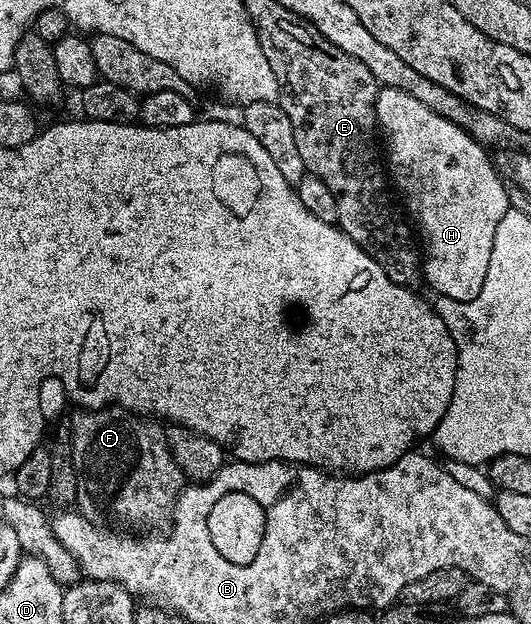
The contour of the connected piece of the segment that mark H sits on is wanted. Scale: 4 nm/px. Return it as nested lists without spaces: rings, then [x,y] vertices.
[[[381,87],[377,90],[377,102],[375,103],[375,115],[377,116],[377,128],[379,130],[380,136],[383,138],[383,153],[384,156],[387,158],[387,173],[388,176],[391,178],[392,184],[395,186],[396,192],[399,194],[401,192],[400,200],[403,202],[405,200],[404,208],[407,210],[409,208],[408,216],[412,218],[412,220],[415,222],[417,220],[416,228],[419,230],[421,228],[421,233],[423,236],[425,236],[425,245],[423,241],[423,281],[424,284],[427,286],[430,285],[431,288],[434,289],[434,294],[436,294],[437,297],[446,297],[447,299],[455,299],[456,301],[470,301],[471,299],[475,299],[475,295],[479,295],[479,291],[483,291],[483,283],[487,279],[487,267],[491,267],[491,247],[495,247],[495,230],[499,228],[499,219],[503,219],[503,215],[505,212],[508,211],[509,208],[511,208],[509,204],[509,189],[507,188],[506,182],[503,180],[500,173],[498,173],[497,168],[493,166],[493,158],[490,156],[490,154],[487,152],[486,146],[482,145],[481,142],[476,141],[472,137],[470,133],[467,132],[466,129],[461,129],[456,125],[455,123],[451,123],[446,117],[443,115],[439,115],[435,111],[431,111],[431,107],[427,107],[427,103],[419,103],[419,99],[415,99],[415,95],[411,95],[407,91],[403,91],[402,89],[391,89],[388,87]]]

